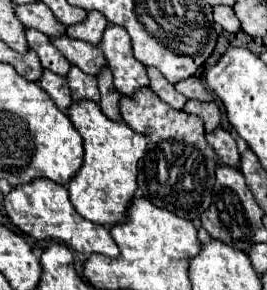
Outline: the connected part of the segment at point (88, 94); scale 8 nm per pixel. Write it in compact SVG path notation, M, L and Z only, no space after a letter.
M71 66L67 82L69 82L69 88L71 88L73 102L79 102L79 100L99 102L99 90L97 90L97 78L95 76L81 72L77 66Z

